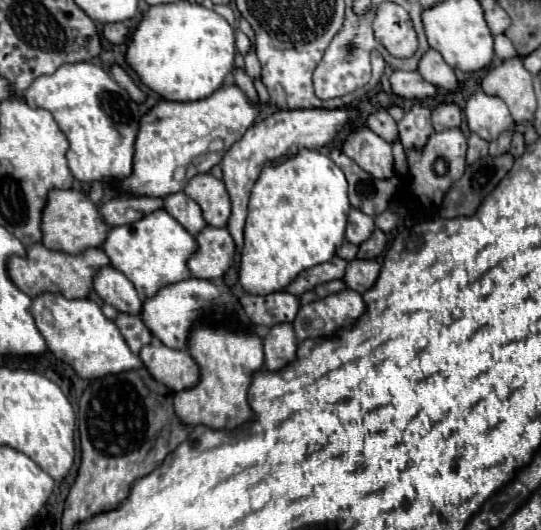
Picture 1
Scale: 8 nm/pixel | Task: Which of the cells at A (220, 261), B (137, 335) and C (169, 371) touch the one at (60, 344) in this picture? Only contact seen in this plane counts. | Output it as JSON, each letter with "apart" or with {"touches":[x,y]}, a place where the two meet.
{"A":"apart","B":{"touches":[124,339]},"C":{"touches":[141,360]}}

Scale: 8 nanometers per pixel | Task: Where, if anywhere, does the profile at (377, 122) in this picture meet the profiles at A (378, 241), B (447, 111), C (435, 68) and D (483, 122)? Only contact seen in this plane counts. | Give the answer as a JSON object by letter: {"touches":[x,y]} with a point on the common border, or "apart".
{"A":"apart","B":"apart","C":"apart","D":"apart"}

